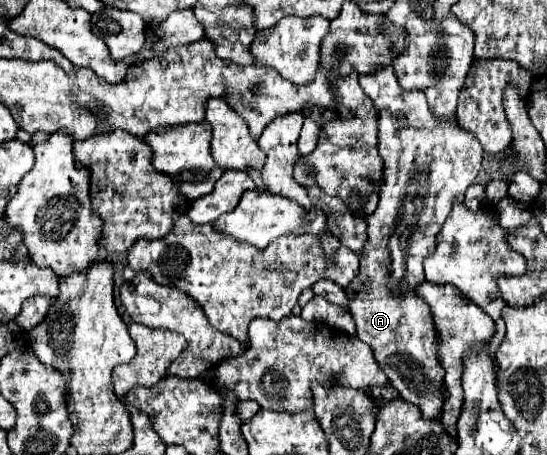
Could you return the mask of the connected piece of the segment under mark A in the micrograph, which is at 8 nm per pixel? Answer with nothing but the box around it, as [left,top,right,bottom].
[345,67,483,419]

